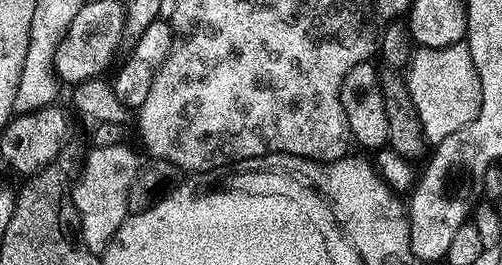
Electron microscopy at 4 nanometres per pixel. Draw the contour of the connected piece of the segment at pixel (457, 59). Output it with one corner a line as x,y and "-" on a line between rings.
464,42
440,49
419,47
411,55
404,79
427,143
439,144
460,130
461,126
474,120
482,105
480,78
470,48

